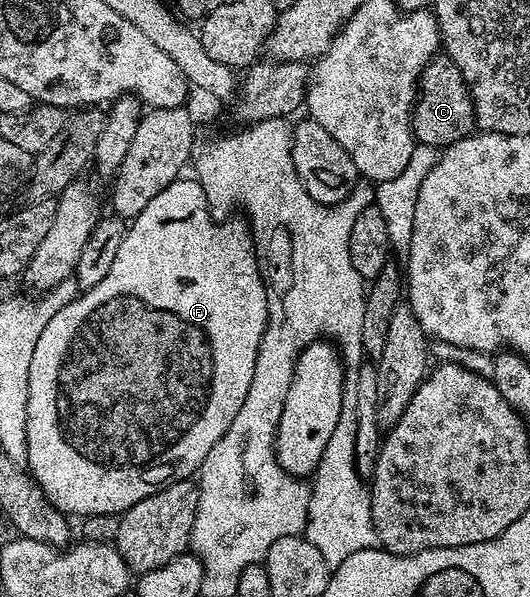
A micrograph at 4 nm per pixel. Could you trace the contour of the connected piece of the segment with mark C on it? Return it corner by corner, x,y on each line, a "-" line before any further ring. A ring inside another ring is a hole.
435,56
419,76
419,95
411,112
411,126
418,144
434,147
446,147
476,132
475,104
467,90
467,81
451,57

